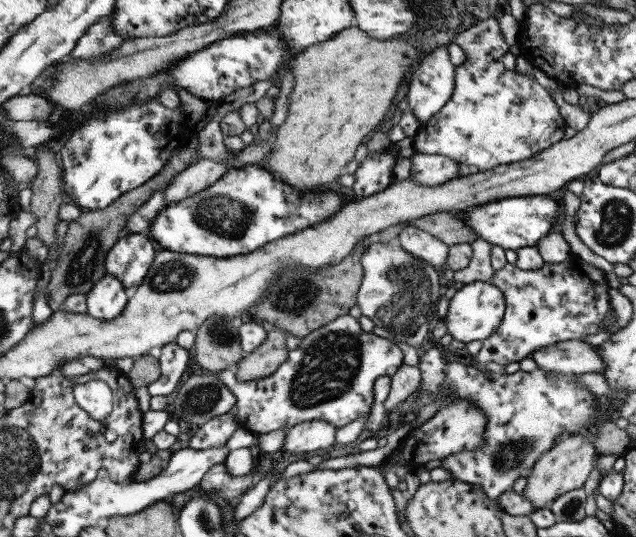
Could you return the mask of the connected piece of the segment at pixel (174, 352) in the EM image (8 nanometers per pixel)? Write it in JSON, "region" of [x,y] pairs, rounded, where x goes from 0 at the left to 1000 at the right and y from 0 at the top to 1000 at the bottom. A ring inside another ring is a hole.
{"region":[[[275,639],[255,646],[255,659],[248,672],[255,698],[248,709],[233,719],[237,739],[242,736],[267,736],[281,721],[292,689],[302,691],[303,687],[297,654],[283,650]]]}

